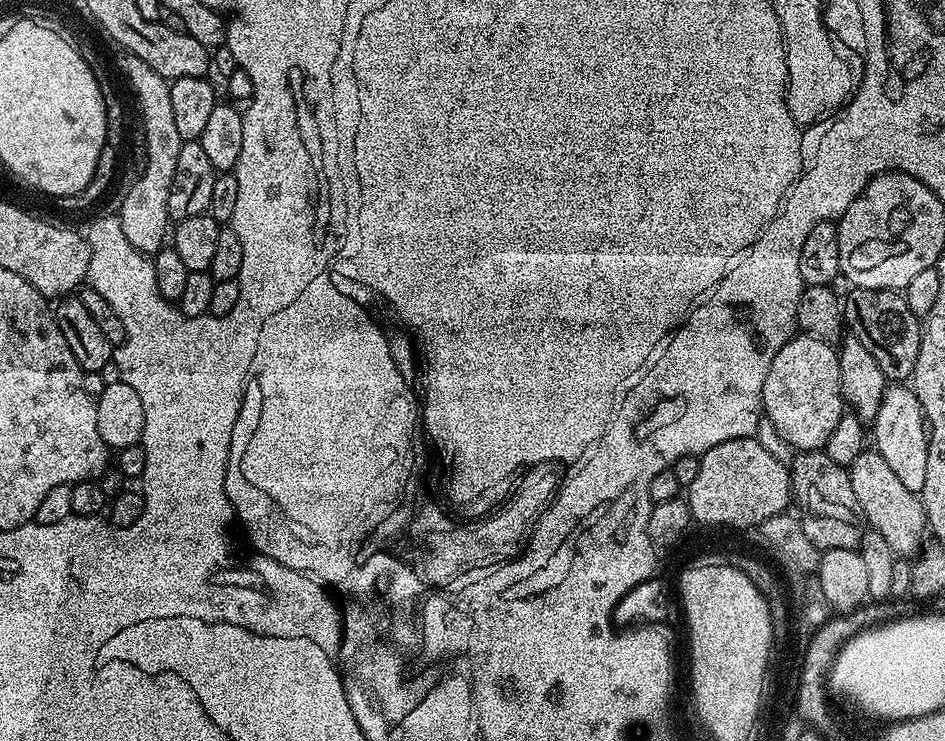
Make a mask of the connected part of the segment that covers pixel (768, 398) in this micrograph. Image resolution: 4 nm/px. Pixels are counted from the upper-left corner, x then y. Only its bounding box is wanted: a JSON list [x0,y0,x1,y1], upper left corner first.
[762,334,846,452]

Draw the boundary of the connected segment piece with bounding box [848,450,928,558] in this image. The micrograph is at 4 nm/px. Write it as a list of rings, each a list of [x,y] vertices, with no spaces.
[[[866,450],[858,454],[858,458],[854,458],[854,462],[848,468],[848,477],[871,531],[882,534],[882,538],[890,542],[897,557],[915,557],[925,543],[928,528],[924,503],[921,502],[919,495],[902,486],[901,480],[894,475],[894,469],[886,463],[886,458],[882,458],[882,454],[875,450]]]

